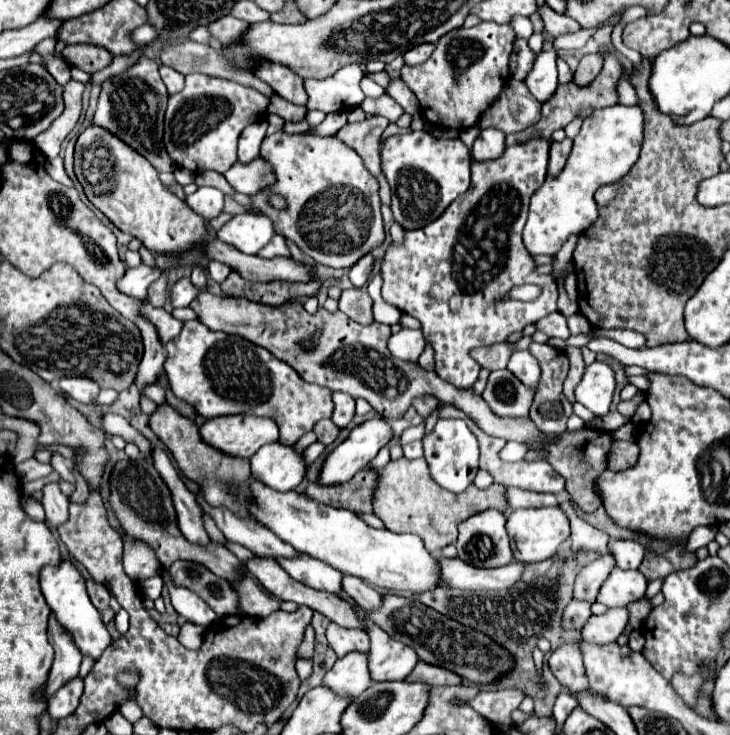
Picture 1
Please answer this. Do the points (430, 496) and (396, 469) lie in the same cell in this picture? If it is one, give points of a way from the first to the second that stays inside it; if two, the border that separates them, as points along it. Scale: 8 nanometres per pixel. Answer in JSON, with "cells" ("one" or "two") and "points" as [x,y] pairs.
{"cells":"one","points":[[412,483]]}

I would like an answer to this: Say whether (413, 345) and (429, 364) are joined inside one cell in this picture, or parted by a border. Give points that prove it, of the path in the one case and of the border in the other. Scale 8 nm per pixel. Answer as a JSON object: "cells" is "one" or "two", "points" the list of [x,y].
{"cells":"two","points":[[418,362],[418,359],[423,353],[427,343]]}

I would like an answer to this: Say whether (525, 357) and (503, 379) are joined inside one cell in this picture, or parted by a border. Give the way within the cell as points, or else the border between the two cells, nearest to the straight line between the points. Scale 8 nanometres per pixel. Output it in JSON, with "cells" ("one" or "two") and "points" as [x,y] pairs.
{"cells":"two","points":[[506,369],[510,370],[515,375],[515,378],[518,378],[525,386],[528,386],[530,389],[534,390]]}

